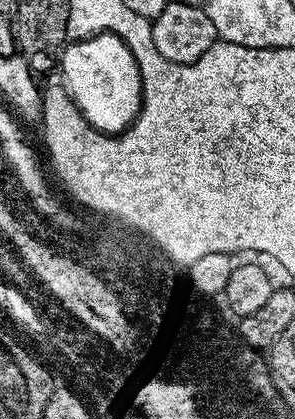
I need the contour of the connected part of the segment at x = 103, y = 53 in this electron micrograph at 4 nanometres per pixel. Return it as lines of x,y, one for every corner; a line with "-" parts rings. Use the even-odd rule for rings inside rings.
102,33
86,40
71,41
61,51
63,81
82,116
98,132
121,135
137,119
142,107
139,64
119,36

